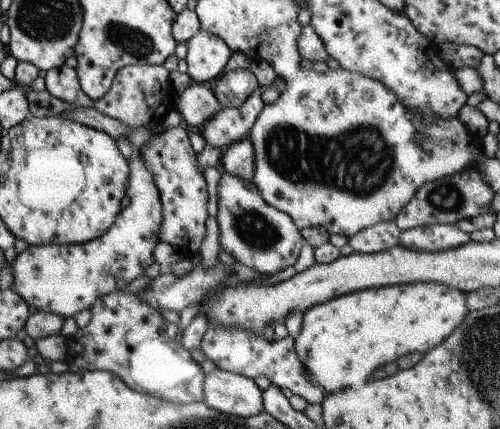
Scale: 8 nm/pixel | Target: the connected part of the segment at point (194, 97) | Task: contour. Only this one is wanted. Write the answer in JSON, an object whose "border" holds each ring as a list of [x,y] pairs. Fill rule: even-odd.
{"border":[[[190,82],[182,93],[177,94],[176,111],[182,117],[182,124],[189,131],[199,131],[205,121],[221,109],[214,96],[212,86]]]}

